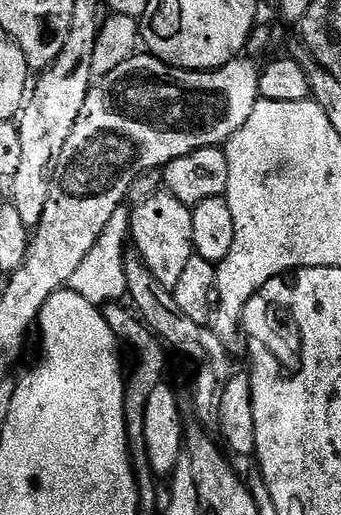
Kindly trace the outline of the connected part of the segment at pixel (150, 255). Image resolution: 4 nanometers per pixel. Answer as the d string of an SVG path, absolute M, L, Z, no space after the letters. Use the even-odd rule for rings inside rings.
M168 191L155 194L151 199L147 199L147 203L136 206L132 210L129 229L132 244L137 244L134 245L136 252L140 253L141 258L147 263L151 275L155 275L159 283L163 283L172 290L182 278L187 261L194 255L192 218L192 208L179 203L179 199L175 199L175 195L171 195Z

